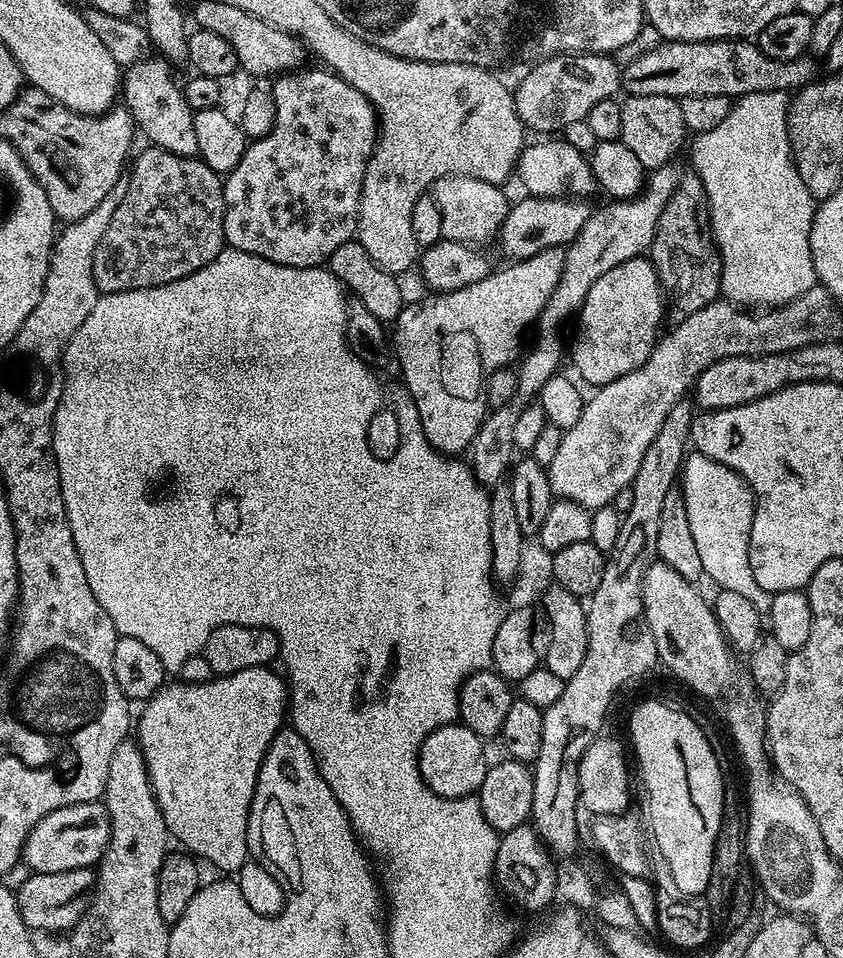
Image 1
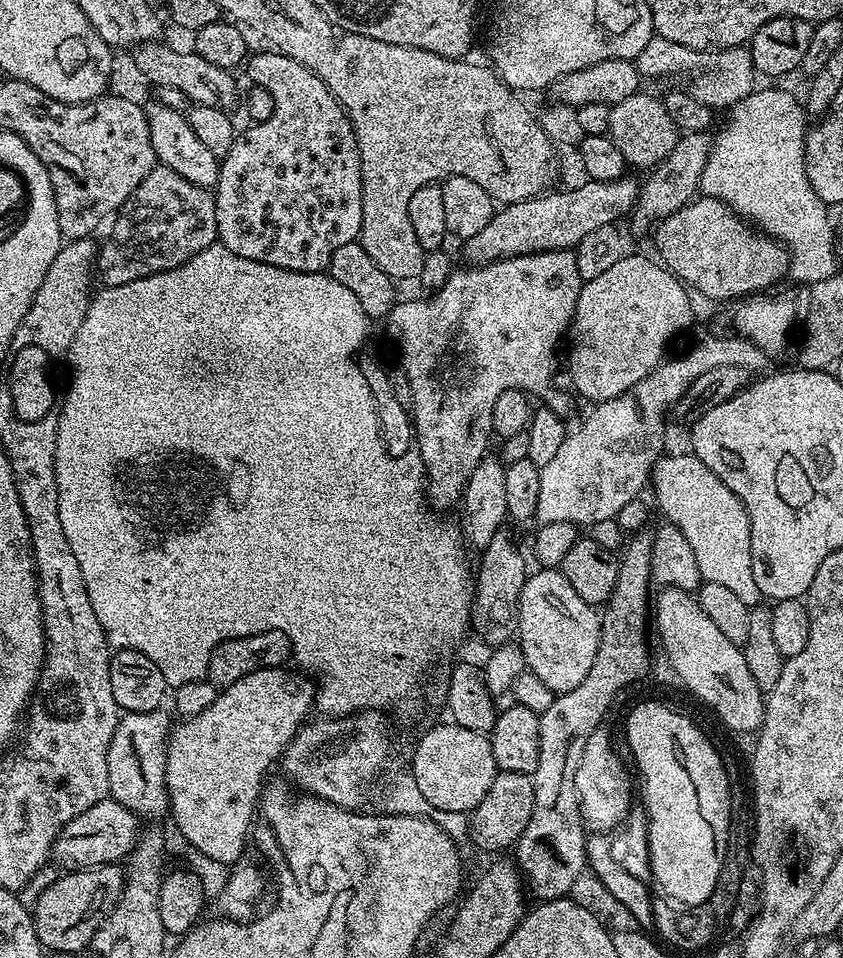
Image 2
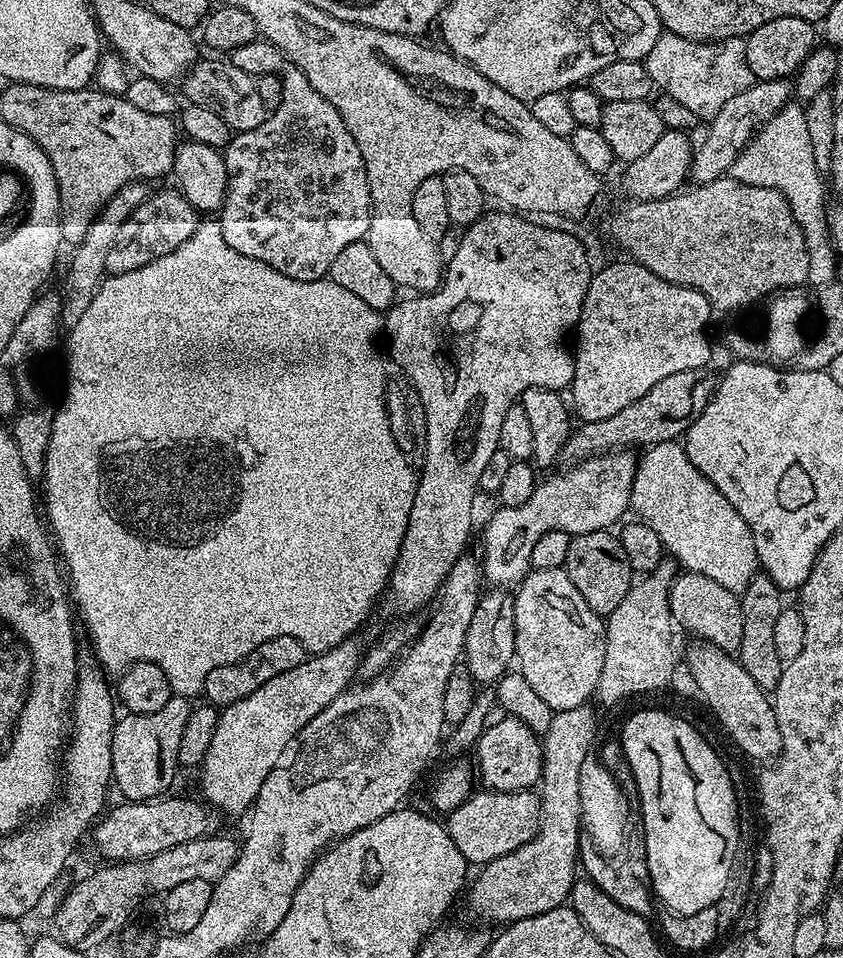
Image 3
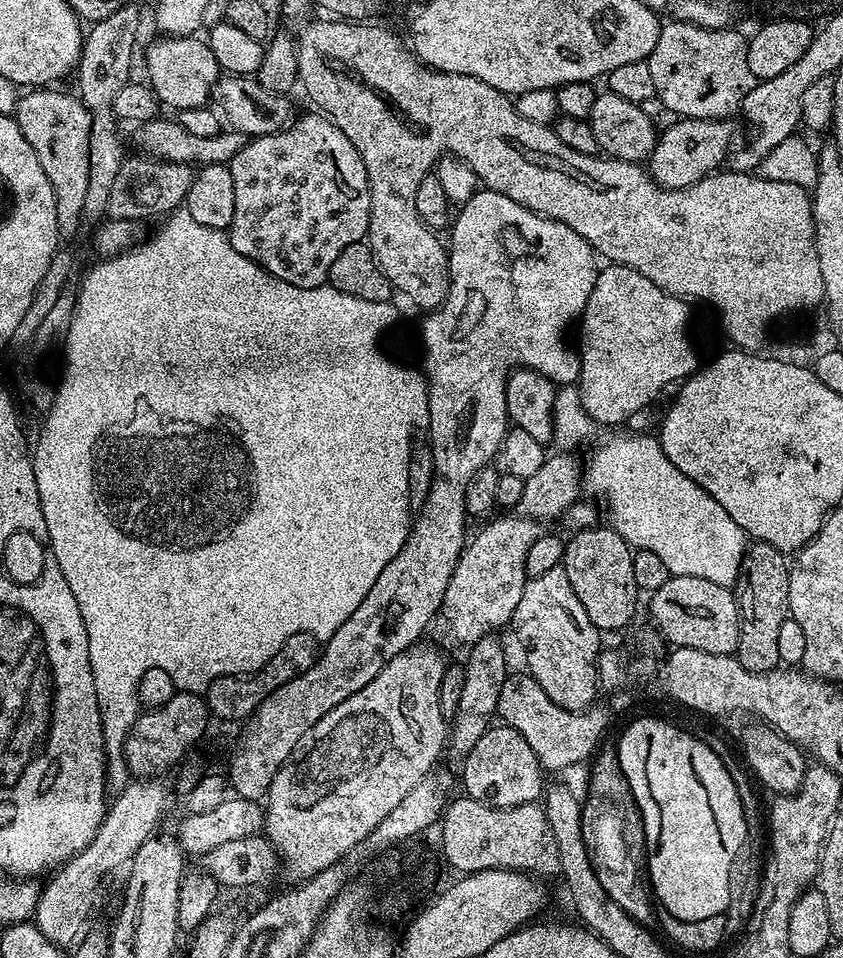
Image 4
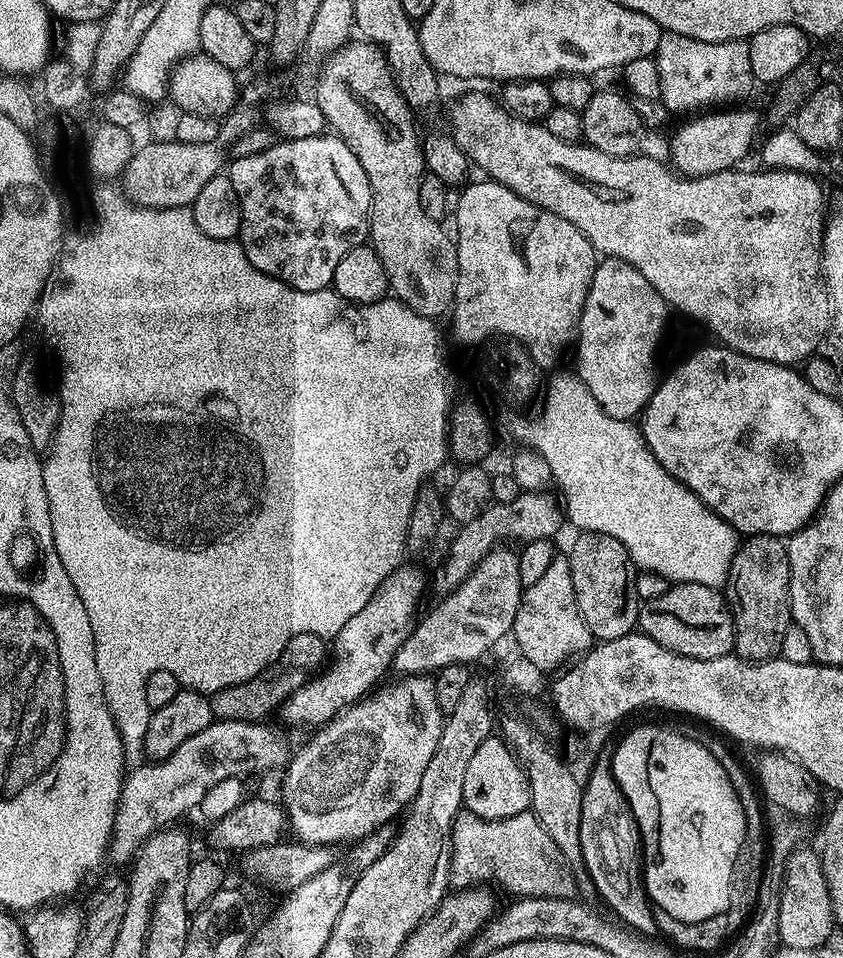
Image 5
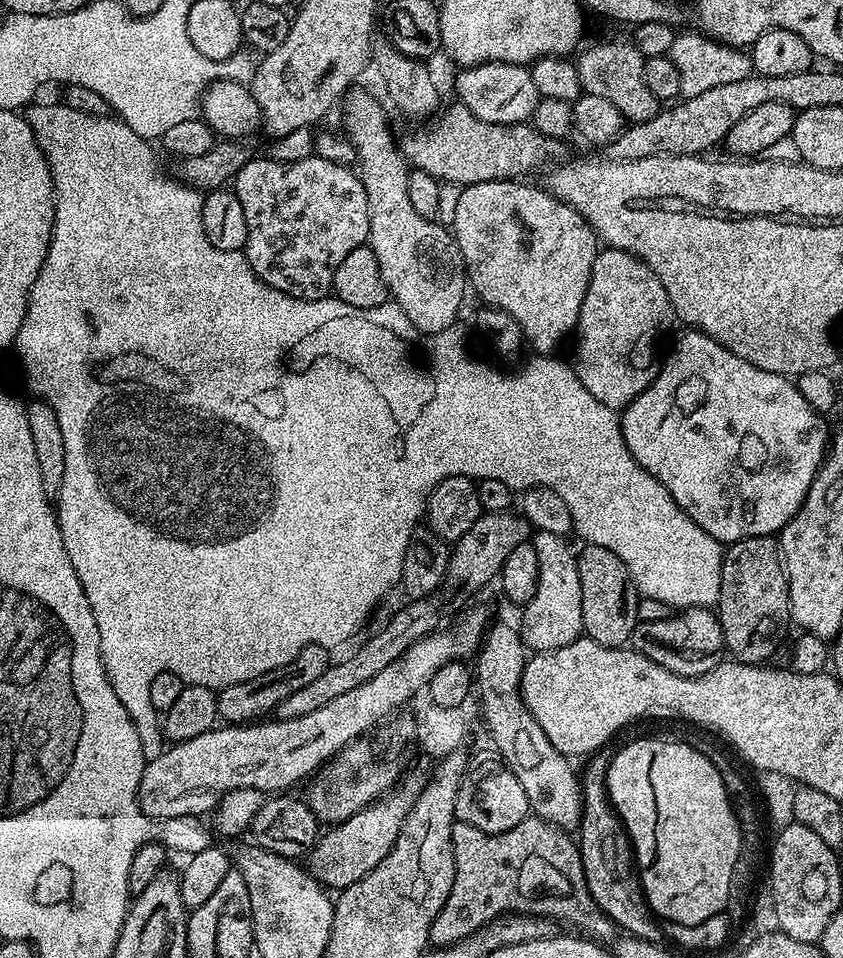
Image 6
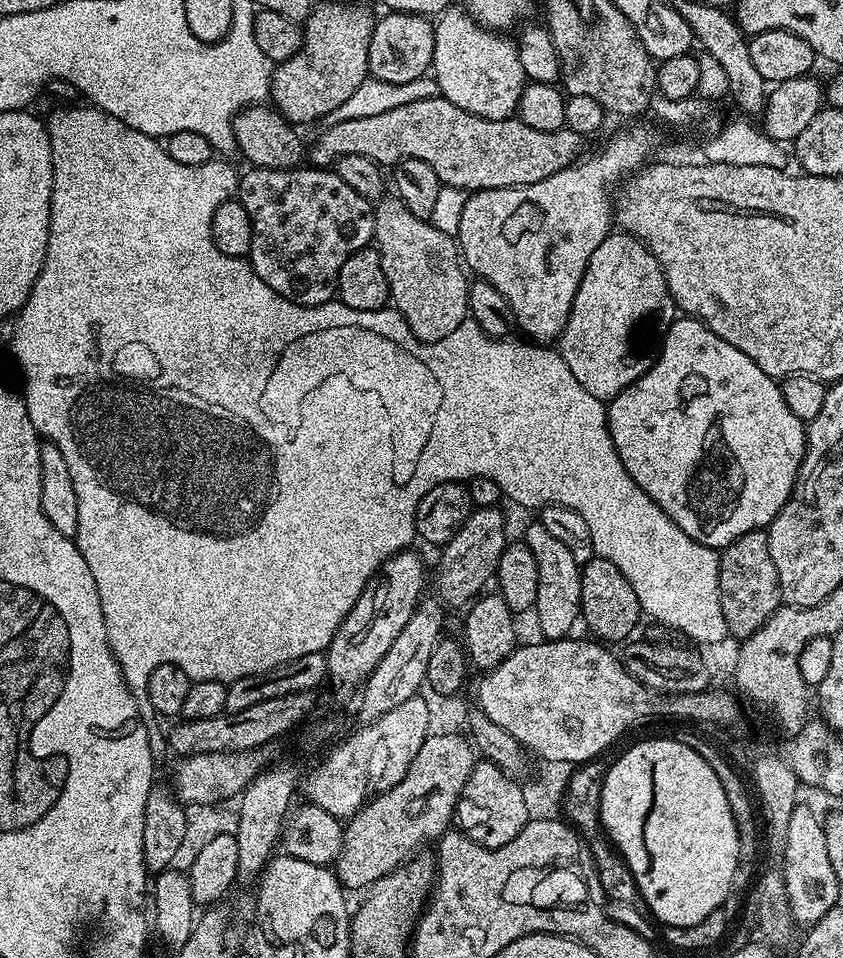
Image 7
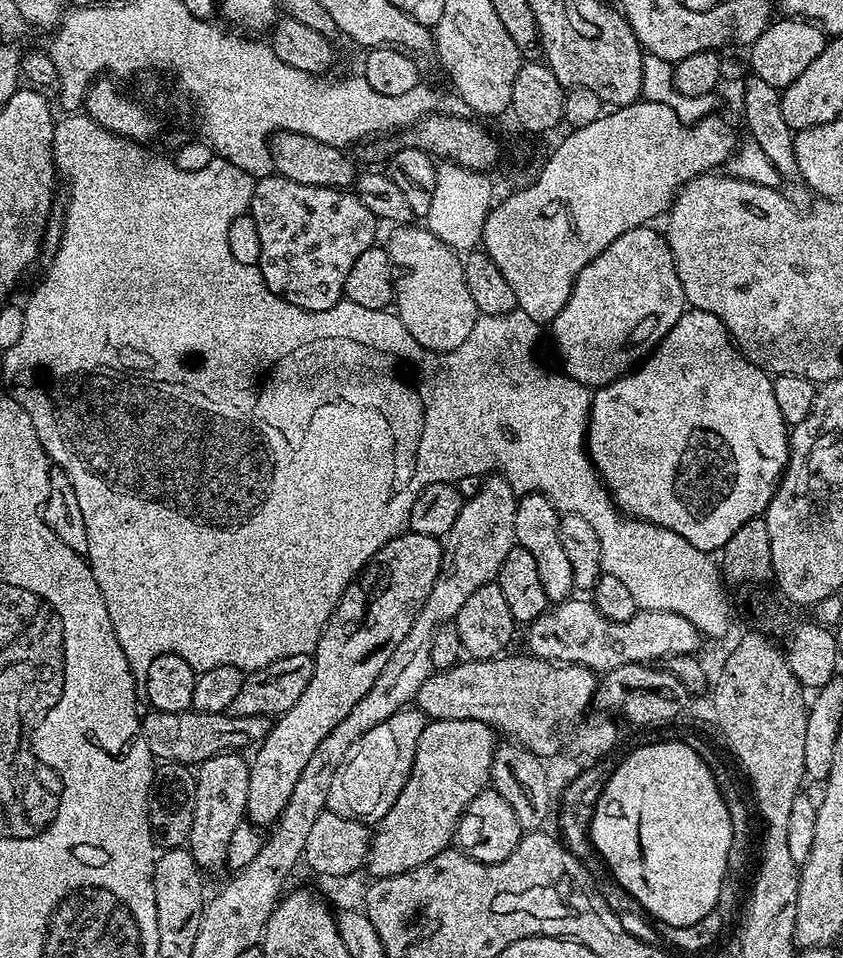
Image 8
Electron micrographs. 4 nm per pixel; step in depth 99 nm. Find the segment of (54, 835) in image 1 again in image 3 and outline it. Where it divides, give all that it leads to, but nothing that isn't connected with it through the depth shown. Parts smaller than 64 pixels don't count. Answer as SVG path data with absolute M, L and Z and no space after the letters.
M165 795L147 802L120 802L117 808L109 807L99 817L95 825L96 848L105 856L108 862L123 862L125 860L142 861L148 856L162 854L162 850L170 850L170 846L182 846L187 840L202 840L217 831L217 813L207 803L196 800L183 800L180 796Z

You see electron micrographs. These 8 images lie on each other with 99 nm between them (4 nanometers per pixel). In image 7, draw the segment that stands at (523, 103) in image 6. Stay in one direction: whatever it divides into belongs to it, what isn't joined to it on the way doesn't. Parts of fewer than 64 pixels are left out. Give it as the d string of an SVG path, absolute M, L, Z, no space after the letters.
M449 6L439 13L438 19L434 24L436 33L434 34L434 58L430 69L431 75L434 77L436 84L440 88L440 95L446 97L450 102L454 102L454 106L458 106L462 110L466 110L470 114L478 114L478 118L490 118L491 120L511 120L517 115L520 107L520 99L522 98L522 90L526 83L524 71L522 70L522 62L518 59L518 50L515 43L507 35L501 34L490 28L482 28L473 16L469 16L463 7L455 8Z

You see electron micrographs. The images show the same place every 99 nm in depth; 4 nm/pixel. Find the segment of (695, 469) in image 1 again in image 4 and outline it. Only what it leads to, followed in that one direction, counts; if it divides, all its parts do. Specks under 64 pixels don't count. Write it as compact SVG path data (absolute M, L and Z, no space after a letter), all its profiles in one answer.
M616 436L608 440L586 464L582 476L583 483L596 496L608 503L611 527L633 549L650 550L662 558L662 566L673 576L686 576L697 582L714 582L717 589L732 588L736 583L744 551L750 540L740 529L738 522L722 510L722 506L698 482L686 478L662 450L659 439L652 436Z

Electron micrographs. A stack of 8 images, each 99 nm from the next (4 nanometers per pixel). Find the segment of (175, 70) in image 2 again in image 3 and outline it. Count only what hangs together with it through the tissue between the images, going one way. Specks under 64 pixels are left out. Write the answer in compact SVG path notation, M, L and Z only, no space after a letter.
M212 58L216 60L197 59L196 63L188 69L183 77L183 99L190 104L206 106L206 110L214 110L232 127L233 133L254 130L262 126L266 119L266 109L262 98L258 95L256 77L246 74L246 70L238 70L227 59Z

